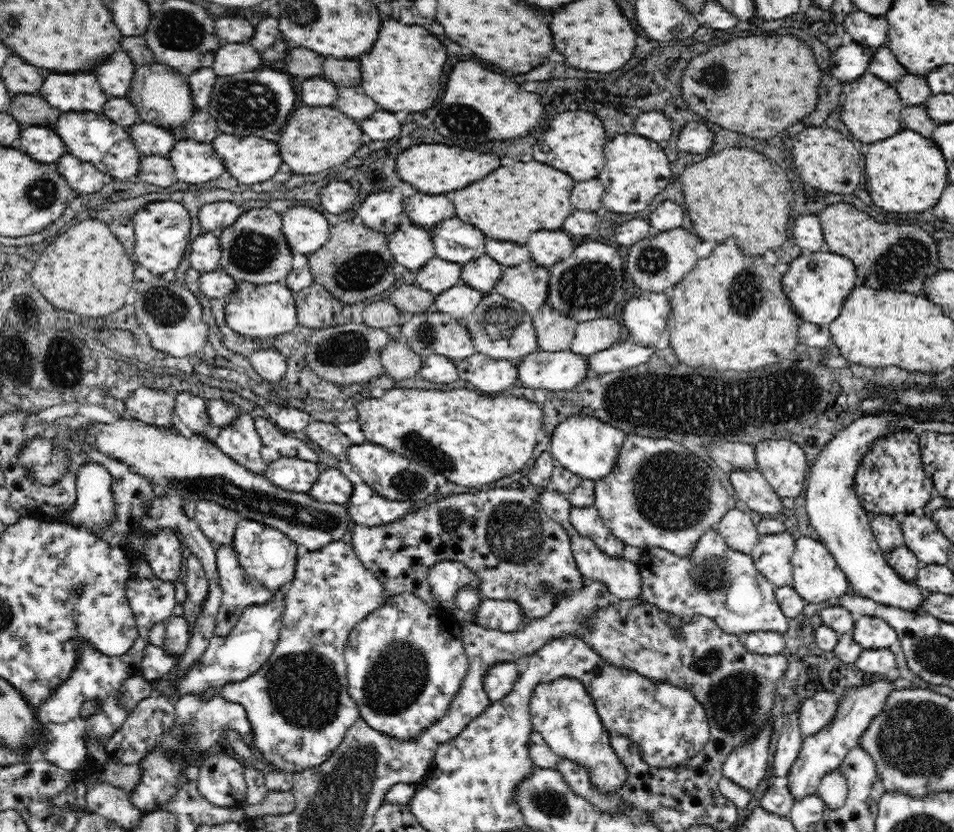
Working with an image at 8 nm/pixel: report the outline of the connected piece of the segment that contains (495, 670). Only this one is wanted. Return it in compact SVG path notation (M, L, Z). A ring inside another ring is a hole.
M514 661L499 662L484 674L483 687L491 702L500 702L513 689L520 672Z

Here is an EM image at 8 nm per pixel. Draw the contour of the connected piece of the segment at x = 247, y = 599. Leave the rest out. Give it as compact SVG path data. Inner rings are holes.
M219 545L215 549L217 569L220 577L220 584L223 590L223 597L217 614L217 625L214 631L216 637L225 637L230 634L233 627L239 621L242 611L252 604L264 604L272 598L272 591L268 590L262 583L246 574L240 565L238 554L232 545Z

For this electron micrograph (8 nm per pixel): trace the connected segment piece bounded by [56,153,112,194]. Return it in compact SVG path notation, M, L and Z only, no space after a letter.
M70 153L57 160L56 165L70 188L82 194L98 192L106 182L112 180L110 175L100 172L92 163L80 160Z

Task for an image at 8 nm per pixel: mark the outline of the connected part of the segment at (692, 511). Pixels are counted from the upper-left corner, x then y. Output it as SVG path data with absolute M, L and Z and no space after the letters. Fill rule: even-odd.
M630 434L625 439L612 472L595 482L594 495L594 505L606 528L625 545L643 550L660 547L679 556L691 555L701 534L709 528L716 529L730 510L726 488L704 460L668 438L640 438L636 434Z

